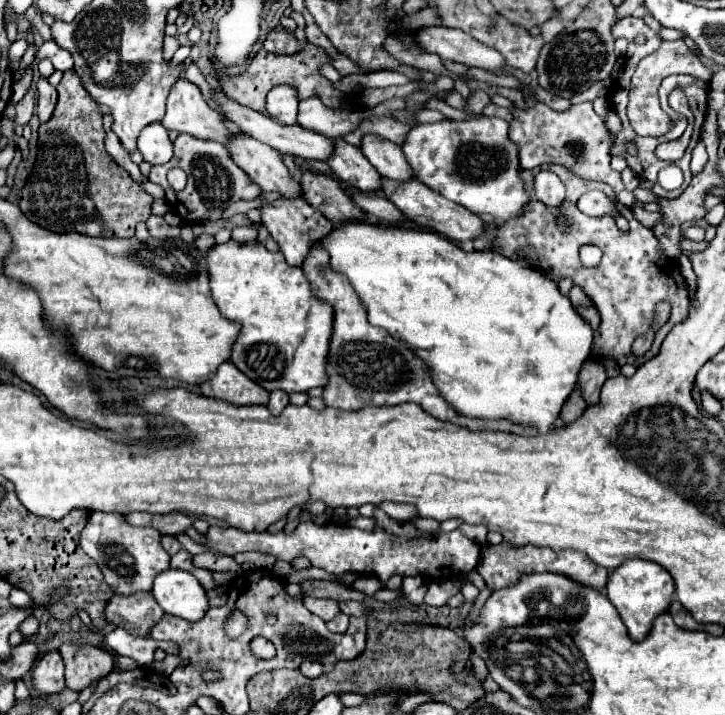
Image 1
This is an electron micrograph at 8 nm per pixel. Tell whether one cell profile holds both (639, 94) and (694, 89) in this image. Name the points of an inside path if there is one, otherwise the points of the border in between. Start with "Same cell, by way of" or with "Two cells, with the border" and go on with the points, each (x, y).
Two cells, with the border (672, 120), (660, 105), (658, 91), (662, 81), (672, 75), (686, 74), (708, 83)

